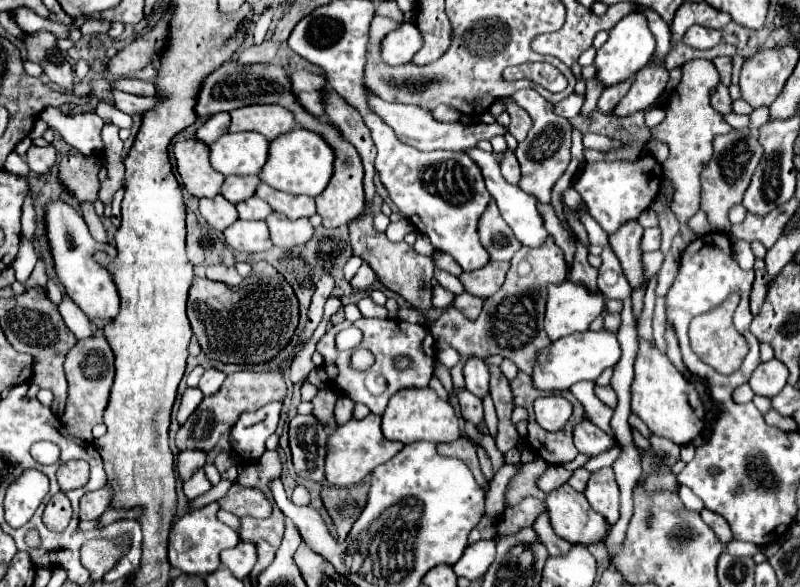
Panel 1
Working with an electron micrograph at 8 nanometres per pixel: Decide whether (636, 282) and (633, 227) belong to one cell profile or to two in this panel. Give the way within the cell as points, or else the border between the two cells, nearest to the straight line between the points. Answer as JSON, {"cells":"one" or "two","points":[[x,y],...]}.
{"cells":"one","points":[[633,254]]}

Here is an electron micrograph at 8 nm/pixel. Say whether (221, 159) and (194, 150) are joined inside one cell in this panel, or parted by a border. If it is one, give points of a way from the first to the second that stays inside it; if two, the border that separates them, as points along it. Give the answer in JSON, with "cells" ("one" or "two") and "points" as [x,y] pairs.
{"cells":"two","points":[[209,147],[209,159],[212,168],[214,168],[214,170],[217,170],[218,172],[221,172],[225,177]]}

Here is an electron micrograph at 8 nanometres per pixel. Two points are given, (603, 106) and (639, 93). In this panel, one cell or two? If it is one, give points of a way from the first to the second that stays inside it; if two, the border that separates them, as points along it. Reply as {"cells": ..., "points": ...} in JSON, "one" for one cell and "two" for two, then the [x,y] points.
{"cells":"two","points":[[613,113],[613,111],[616,109],[616,106],[620,103],[620,100],[629,92],[629,87],[631,87],[632,85],[632,80]]}

